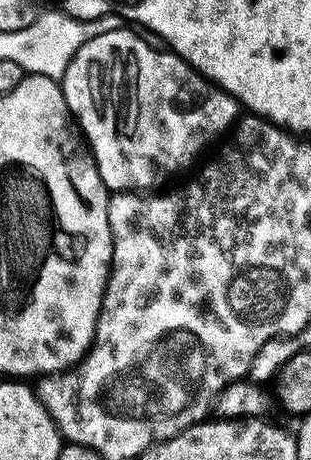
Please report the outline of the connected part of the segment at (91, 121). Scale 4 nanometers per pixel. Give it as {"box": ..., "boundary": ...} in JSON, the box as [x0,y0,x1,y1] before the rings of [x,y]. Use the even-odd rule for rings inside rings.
{"box":[60,29,240,192],"boundary":[[[129,29],[92,36],[92,40],[84,43],[72,56],[60,80],[68,108],[94,153],[107,190],[111,192],[146,192],[154,188],[149,186],[157,184],[158,170],[174,174],[184,169],[213,138],[221,139],[235,125],[240,114],[238,101],[232,95],[202,77],[177,54],[148,48],[141,33]]]}

